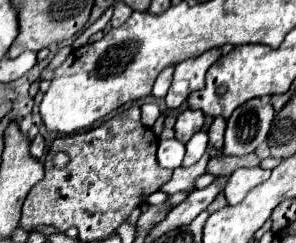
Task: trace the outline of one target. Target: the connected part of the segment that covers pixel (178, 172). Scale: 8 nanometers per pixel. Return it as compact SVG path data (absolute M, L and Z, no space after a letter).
M205 154L197 164L189 167L179 167L173 170L172 179L161 187L161 190L169 195L178 192L193 192L193 180L201 174L205 174L209 154Z

